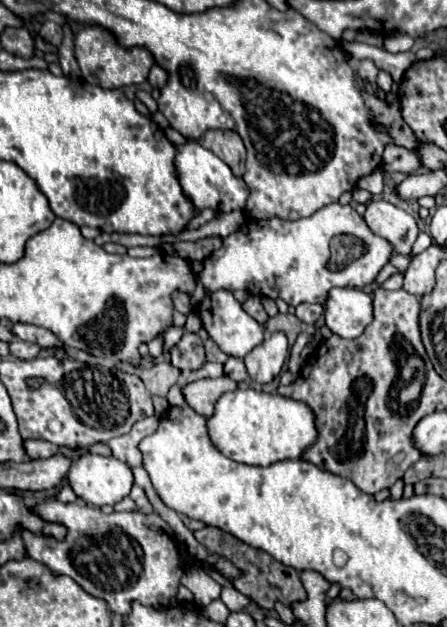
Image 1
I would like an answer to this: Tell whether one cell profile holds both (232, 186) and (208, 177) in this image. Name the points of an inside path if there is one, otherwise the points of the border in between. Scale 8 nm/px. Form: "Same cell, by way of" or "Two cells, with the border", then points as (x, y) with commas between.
Same cell, by way of (220, 183)

